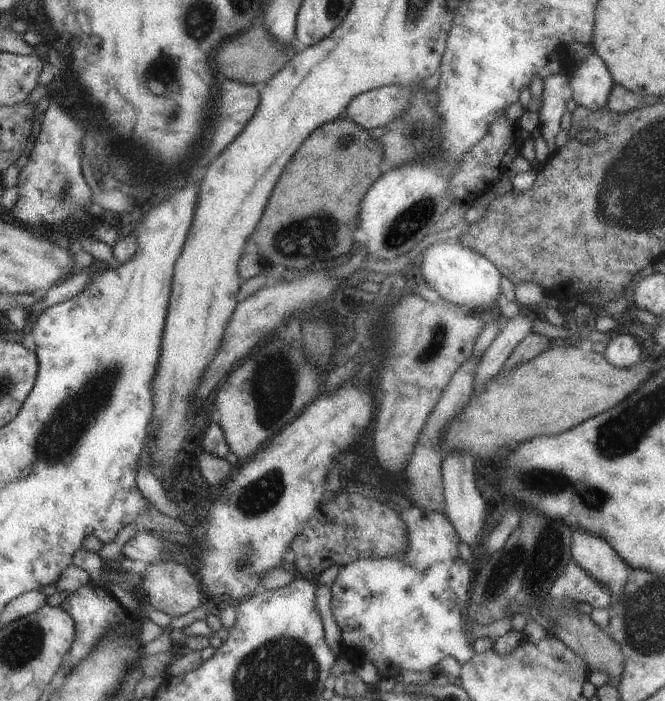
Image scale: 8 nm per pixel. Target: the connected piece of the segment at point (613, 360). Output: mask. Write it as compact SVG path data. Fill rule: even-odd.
M617 332L611 334L607 347L600 354L613 368L631 368L641 359L641 347L633 335Z

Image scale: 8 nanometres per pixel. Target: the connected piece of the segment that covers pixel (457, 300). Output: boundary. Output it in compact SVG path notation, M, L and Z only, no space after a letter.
M455 239L433 242L421 252L419 264L421 276L429 288L435 290L449 304L462 306L471 312L481 313L493 307L493 302L500 302L501 275L499 271L479 252L463 246Z

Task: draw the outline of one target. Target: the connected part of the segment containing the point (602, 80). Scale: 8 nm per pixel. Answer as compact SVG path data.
M593 52L578 61L571 75L567 76L570 97L577 105L589 110L605 108L607 95L614 83L605 65Z

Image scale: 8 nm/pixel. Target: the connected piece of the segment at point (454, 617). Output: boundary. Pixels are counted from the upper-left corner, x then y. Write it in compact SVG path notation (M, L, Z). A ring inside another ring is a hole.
M407 506L403 510L399 510L397 516L401 518L403 526L407 528L407 550L401 554L401 556L384 556L383 558L359 558L344 564L337 575L333 584L330 587L330 608L331 614L334 617L335 623L339 626L339 636L341 636L340 644L344 653L348 654L350 658L354 658L354 664L360 665L364 662L373 664L376 668L376 672L380 678L390 678L395 675L396 672L401 670L409 670L409 672L421 672L427 670L429 666L437 664L441 658L445 656L451 656L463 664L466 660L469 660L473 656L473 649L467 636L463 633L462 621L461 621L461 609L464 608L466 599L468 596L468 590L470 588L471 576L473 570L471 566L457 555L457 540L459 537L452 527L452 524L447 520L447 517L441 512L431 512L431 510L425 510L425 508L417 508L417 506Z

